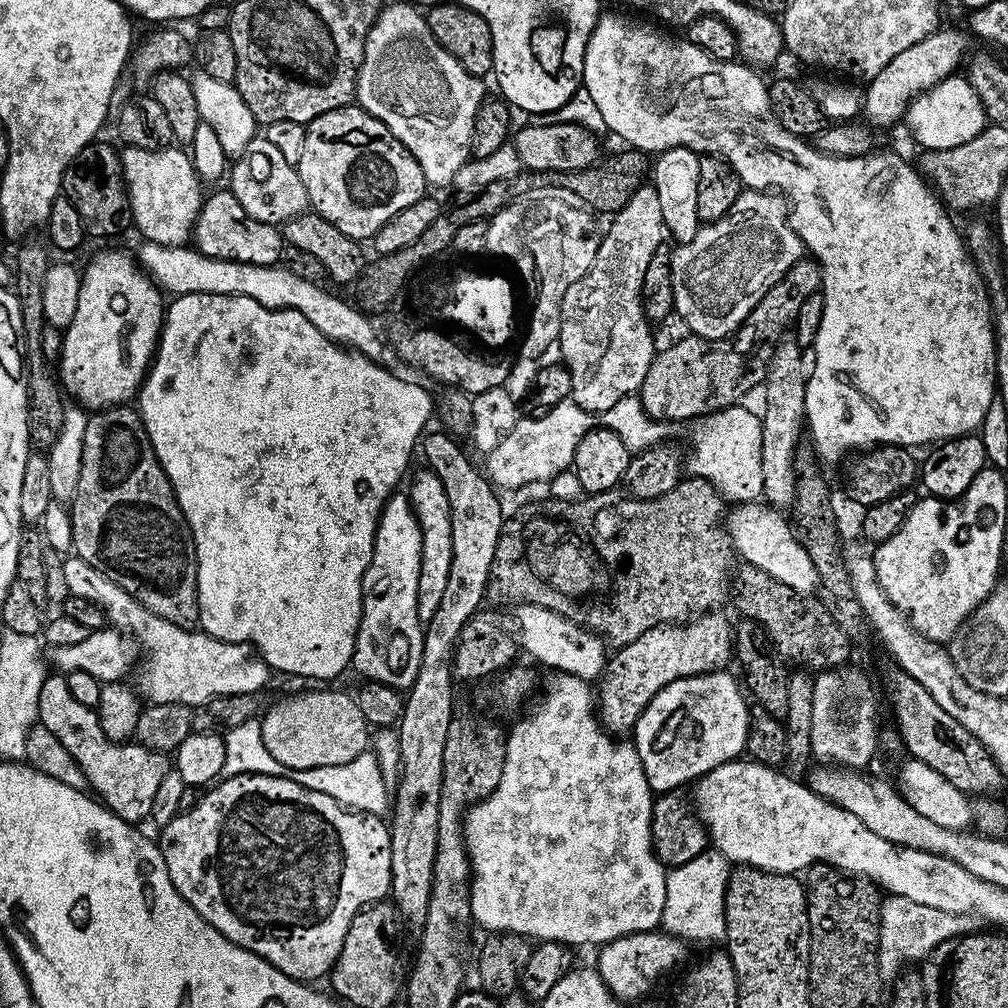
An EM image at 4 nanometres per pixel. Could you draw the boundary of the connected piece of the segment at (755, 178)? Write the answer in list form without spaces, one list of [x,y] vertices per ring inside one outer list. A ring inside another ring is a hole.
[[[612,12],[609,14],[601,15],[600,20],[594,26],[594,30],[588,39],[586,46],[586,54],[584,55],[584,78],[582,81],[583,91],[588,91],[588,96],[592,99],[592,104],[596,107],[596,112],[600,115],[600,120],[613,132],[616,136],[621,136],[625,140],[625,145],[631,146],[633,149],[639,150],[645,154],[659,154],[668,148],[689,148],[694,150],[697,154],[706,156],[718,156],[720,159],[725,160],[731,168],[735,170],[740,179],[741,185],[748,190],[779,190],[786,197],[790,211],[788,213],[788,220],[792,223],[792,229],[800,236],[801,242],[804,244],[805,249],[810,253],[813,260],[820,265],[820,283],[824,294],[824,309],[822,310],[822,326],[818,326],[818,334],[816,335],[816,343],[814,345],[814,353],[816,357],[811,357],[810,371],[808,372],[808,385],[806,386],[806,406],[804,407],[804,419],[806,421],[807,431],[812,431],[811,443],[814,445],[814,451],[825,465],[836,464],[844,456],[844,451],[847,448],[860,448],[856,450],[868,450],[873,446],[883,446],[886,444],[899,444],[901,446],[913,446],[912,444],[928,444],[927,446],[935,445],[937,442],[946,440],[953,440],[956,436],[967,436],[975,433],[979,429],[980,423],[986,418],[986,410],[990,410],[992,401],[997,399],[998,393],[996,391],[996,359],[994,358],[994,330],[992,329],[992,303],[988,297],[988,288],[984,285],[984,279],[980,277],[980,272],[976,269],[976,264],[972,261],[972,255],[968,253],[968,246],[964,243],[964,238],[961,229],[956,229],[956,224],[951,220],[949,209],[944,206],[941,197],[930,187],[929,181],[924,178],[910,163],[907,164],[902,157],[896,152],[879,152],[873,150],[866,153],[864,156],[858,157],[836,157],[830,156],[826,153],[820,153],[818,149],[814,148],[811,143],[805,139],[790,134],[790,130],[786,130],[778,122],[776,112],[772,109],[772,103],[768,97],[768,84],[759,76],[755,67],[749,66],[744,62],[733,62],[731,60],[719,60],[718,58],[710,58],[710,54],[706,54],[702,50],[698,50],[698,46],[689,44],[683,39],[675,40],[672,36],[663,36],[659,32],[659,27],[651,28],[648,24],[643,24],[640,19],[635,15],[632,16],[619,16],[618,13]]]

